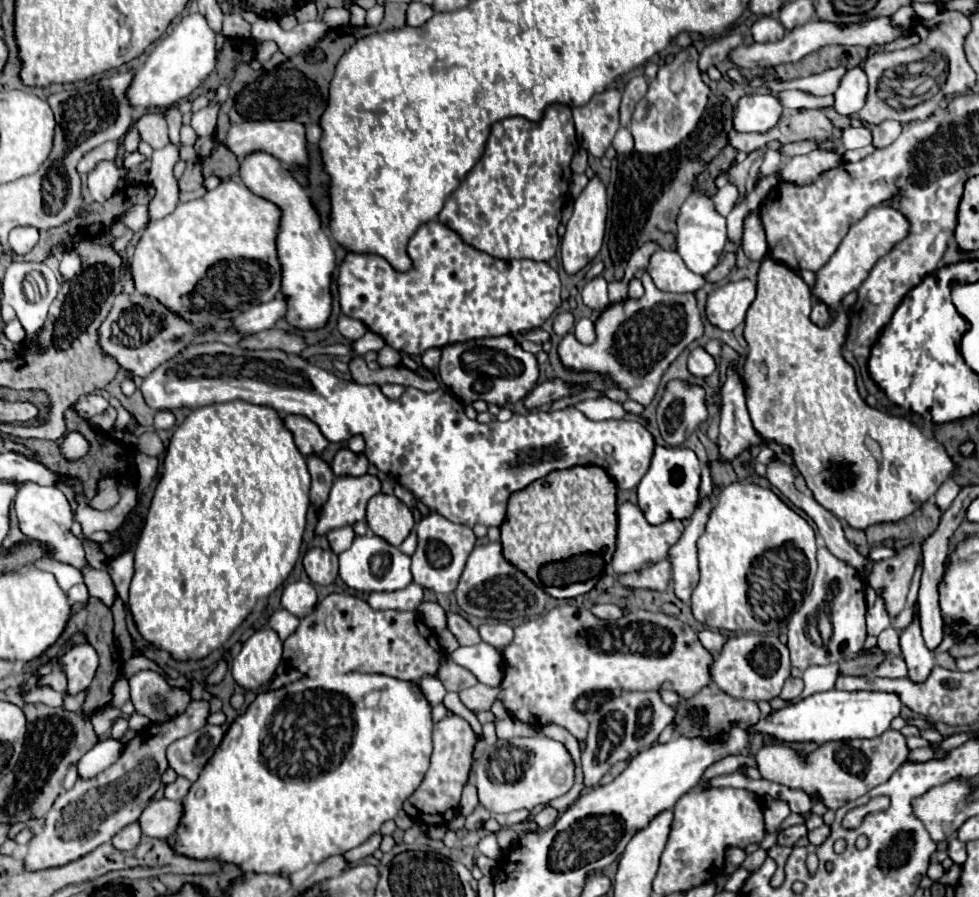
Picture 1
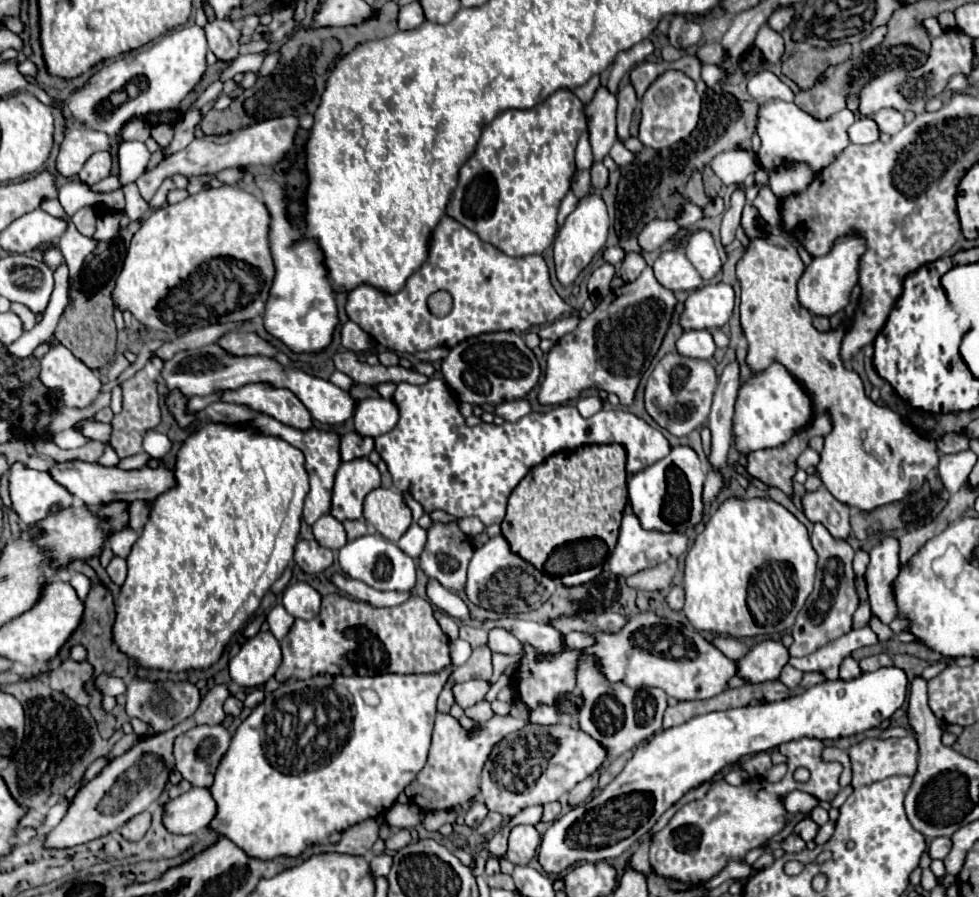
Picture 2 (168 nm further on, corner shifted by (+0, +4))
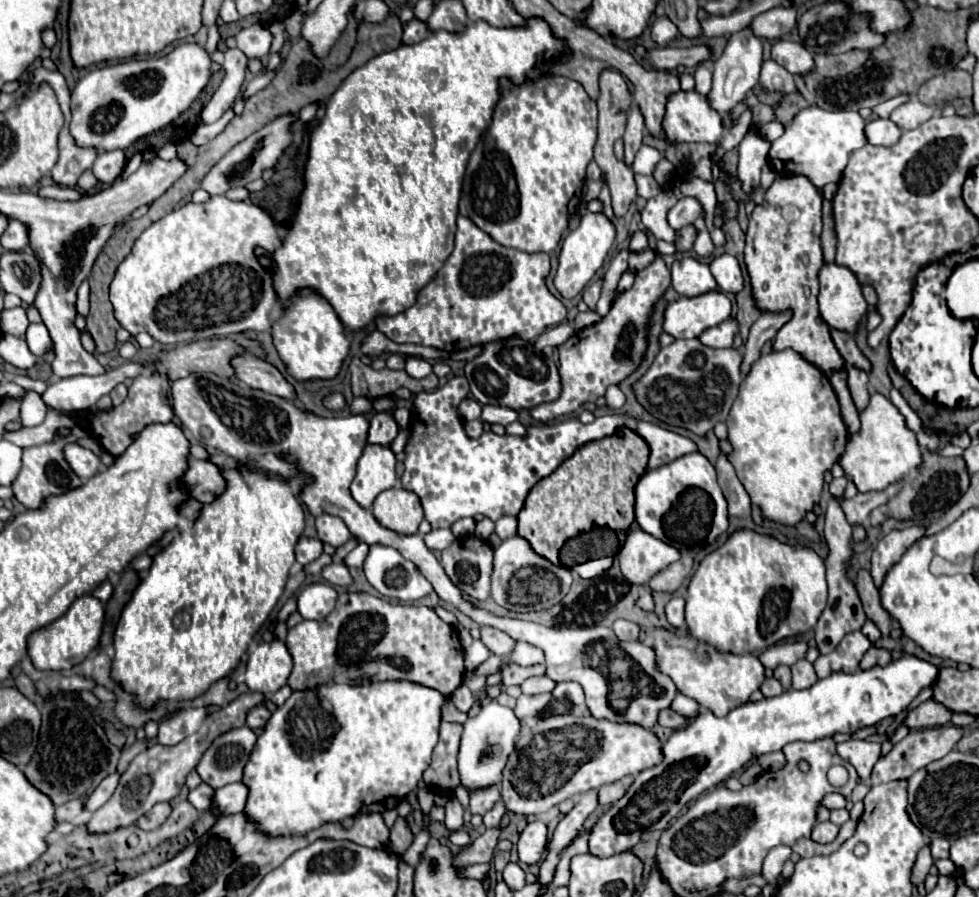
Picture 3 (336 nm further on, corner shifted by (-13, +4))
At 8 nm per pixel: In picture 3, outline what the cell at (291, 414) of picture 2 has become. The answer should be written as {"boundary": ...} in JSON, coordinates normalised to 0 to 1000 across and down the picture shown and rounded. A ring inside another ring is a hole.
{"boundary":[[[249,395],[237,401],[237,408],[241,410],[241,419],[255,433],[261,433],[298,448],[302,446],[300,430],[290,421],[290,417],[284,410],[280,410],[272,401],[259,399],[257,395]]]}

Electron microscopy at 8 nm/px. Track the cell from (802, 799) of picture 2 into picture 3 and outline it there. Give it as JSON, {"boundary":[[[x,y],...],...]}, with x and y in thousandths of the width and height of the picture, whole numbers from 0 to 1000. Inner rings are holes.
{"boundary":[[[844,885],[840,890],[840,899],[844,899],[846,903],[854,903],[854,901],[862,901],[864,899],[864,892],[858,885]]]}

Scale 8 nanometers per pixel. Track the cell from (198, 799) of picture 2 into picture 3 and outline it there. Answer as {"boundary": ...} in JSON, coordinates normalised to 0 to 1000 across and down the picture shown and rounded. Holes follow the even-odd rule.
{"boundary":[[[247,872],[241,874],[231,874],[223,881],[219,881],[217,887],[217,896],[212,901],[215,907],[223,907],[223,910],[237,910],[249,903],[249,892],[251,892],[253,881],[249,878]]]}

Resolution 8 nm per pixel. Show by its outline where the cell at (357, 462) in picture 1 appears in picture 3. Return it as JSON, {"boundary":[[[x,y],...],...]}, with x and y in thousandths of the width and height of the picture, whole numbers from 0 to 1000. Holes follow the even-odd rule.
{"boundary":[[[390,459],[382,462],[378,466],[378,479],[376,479],[376,495],[388,495],[398,497],[400,491],[407,486],[407,475],[400,466],[400,462]]]}

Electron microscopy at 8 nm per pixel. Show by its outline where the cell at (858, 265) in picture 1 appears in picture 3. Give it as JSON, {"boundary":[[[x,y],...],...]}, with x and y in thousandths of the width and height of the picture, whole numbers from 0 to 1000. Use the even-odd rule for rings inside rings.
{"boundary":[[[842,294],[836,305],[838,312],[838,350],[848,366],[872,370],[878,355],[885,350],[885,334],[876,310],[858,294]]]}

